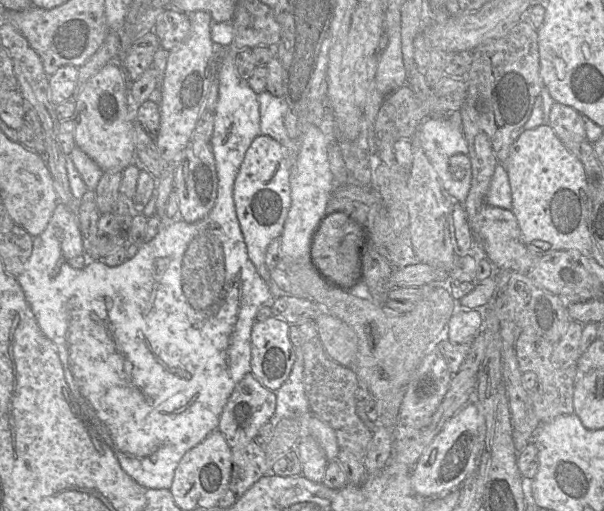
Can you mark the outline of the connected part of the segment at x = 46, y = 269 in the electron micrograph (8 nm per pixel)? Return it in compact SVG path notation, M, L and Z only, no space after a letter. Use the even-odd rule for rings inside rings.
M228 47L222 54L221 71L217 72L217 78L219 96L213 132L209 142L215 159L217 195L215 204L207 216L193 223L188 223L182 219L170 222L163 226L150 242L143 243L133 258L124 261L121 265L108 267L103 261L91 261L82 269L74 269L69 265L69 260L84 253L77 216L66 205L58 203L45 230L39 236L33 237L31 256L24 271L17 278L41 331L58 354L74 403L83 412L88 424L97 430L99 435L101 432L101 437L112 450L122 470L136 483L152 490L169 490L181 457L218 429L223 407L235 386L246 374L251 372L251 332L256 322L256 313L262 305L270 305L273 300L269 286L258 274L248 256L236 215L233 185L245 152L257 135L267 135L278 141L285 147L288 156L295 151L296 142L288 137L285 129L286 103L284 98L273 96L267 90L256 94L249 86L248 81L239 76L234 62L234 50L231 47ZM56 228L63 230L61 240L58 240L54 235Z

